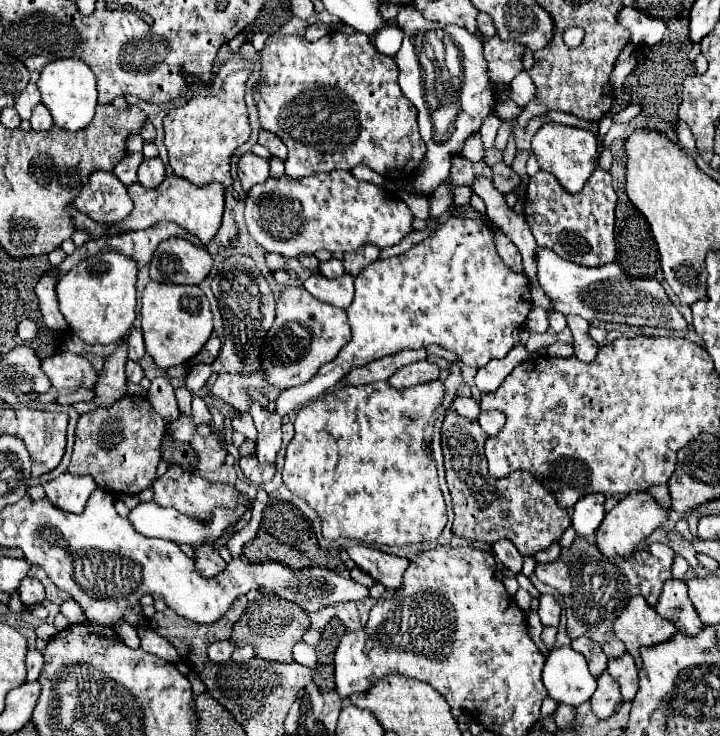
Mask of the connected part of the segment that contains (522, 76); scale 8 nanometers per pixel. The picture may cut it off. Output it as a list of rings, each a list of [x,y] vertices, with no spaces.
[[[521,71],[509,85],[511,85],[511,99],[513,99],[517,105],[525,107],[525,103],[531,103],[531,101],[533,101],[533,97],[535,97],[535,87],[533,87],[531,77],[529,77],[527,71]]]

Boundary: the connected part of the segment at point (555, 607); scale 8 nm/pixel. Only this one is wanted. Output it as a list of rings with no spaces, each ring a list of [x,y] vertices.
[[[541,595],[541,605],[539,605],[539,617],[541,617],[541,623],[543,625],[559,625],[559,603],[553,595]]]

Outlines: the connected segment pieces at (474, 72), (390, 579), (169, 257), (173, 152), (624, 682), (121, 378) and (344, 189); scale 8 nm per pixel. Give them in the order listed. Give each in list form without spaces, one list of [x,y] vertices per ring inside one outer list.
[[[411,5],[399,9],[397,21],[405,33],[403,45],[395,55],[399,87],[419,111],[419,131],[427,145],[427,155],[415,173],[413,189],[417,195],[429,197],[449,177],[451,157],[461,153],[467,137],[477,133],[483,119],[493,113],[495,93],[487,79],[481,43],[469,31],[457,25],[429,23]]]
[[[353,545],[347,549],[349,557],[355,561],[359,569],[369,573],[377,583],[385,585],[387,589],[399,589],[403,583],[403,573],[409,567],[409,561],[397,555],[381,553],[377,549],[365,545]]]
[[[169,237],[155,249],[149,273],[151,279],[159,283],[199,285],[211,271],[211,265],[213,259],[207,249],[183,237]]]
[[[247,69],[235,71],[225,79],[221,93],[193,97],[185,105],[175,107],[165,115],[163,127],[169,163],[179,177],[187,179],[197,187],[209,183],[221,183],[223,187],[229,187],[231,155],[251,135],[251,127],[247,123],[247,107],[243,99],[247,77],[249,77]]]
[[[629,653],[609,659],[609,669],[611,677],[621,685],[621,695],[625,703],[631,703],[633,697],[637,695],[639,689],[639,679],[637,679],[637,665]]]
[[[123,337],[117,343],[117,349],[105,357],[105,365],[99,373],[97,385],[95,385],[95,401],[89,403],[75,403],[77,413],[87,413],[95,407],[105,407],[125,395],[125,361],[127,361],[127,339]]]
[[[349,171],[317,173],[303,179],[291,179],[285,175],[279,179],[269,177],[265,183],[251,187],[245,201],[245,223],[249,235],[267,253],[279,253],[289,259],[297,259],[299,255],[313,255],[319,249],[327,249],[331,253],[357,251],[371,241],[379,249],[387,249],[397,245],[411,231],[411,221],[413,213],[395,193],[379,189],[373,183],[359,181]]]

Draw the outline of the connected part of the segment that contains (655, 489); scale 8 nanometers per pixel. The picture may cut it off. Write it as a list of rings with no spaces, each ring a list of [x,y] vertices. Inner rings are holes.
[[[653,485],[649,489],[649,495],[653,495],[653,499],[659,503],[659,507],[665,507],[665,509],[671,507],[671,499],[669,499],[667,485]]]

